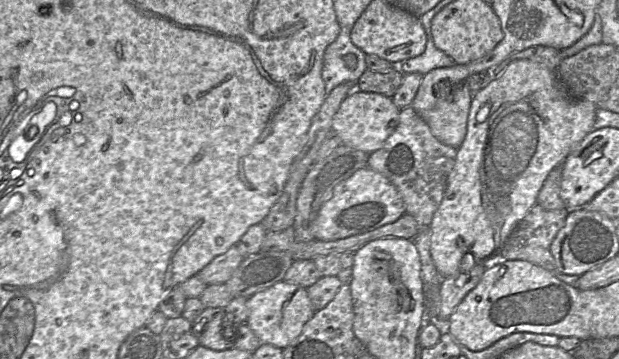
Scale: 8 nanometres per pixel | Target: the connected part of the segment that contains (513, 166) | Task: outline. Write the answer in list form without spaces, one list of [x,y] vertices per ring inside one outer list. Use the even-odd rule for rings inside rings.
[[[529,59],[511,62],[505,70],[493,79],[487,86],[474,93],[467,119],[467,132],[464,141],[457,148],[455,164],[451,170],[440,206],[433,215],[430,228],[430,255],[440,277],[447,278],[461,273],[461,261],[466,253],[472,254],[476,263],[492,263],[498,260],[498,254],[508,240],[518,223],[528,211],[537,204],[538,193],[549,172],[558,165],[562,165],[573,147],[578,144],[594,128],[597,105],[582,99],[573,98],[559,81],[556,70],[548,68],[542,63]]]

